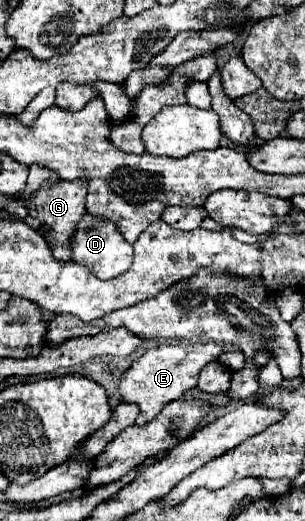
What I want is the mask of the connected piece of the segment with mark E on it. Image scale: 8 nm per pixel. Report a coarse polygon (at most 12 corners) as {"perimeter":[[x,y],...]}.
{"perimeter":[[223,343],[147,349],[121,379],[137,425],[197,387]]}

